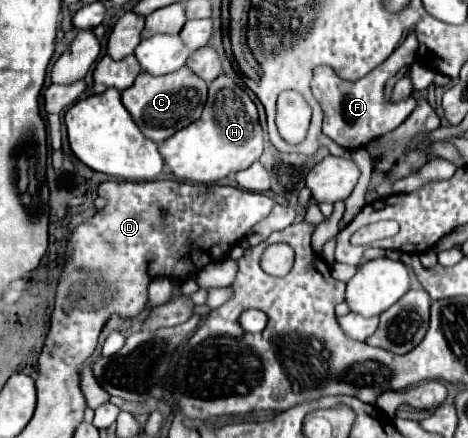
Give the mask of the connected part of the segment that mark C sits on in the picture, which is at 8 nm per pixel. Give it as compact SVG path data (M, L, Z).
M181 67L179 71L163 77L155 77L141 71L135 83L121 93L121 101L125 109L131 113L141 133L151 141L161 143L167 137L181 131L183 127L191 125L195 119L199 119L201 109L207 101L207 83L199 79L189 67Z

